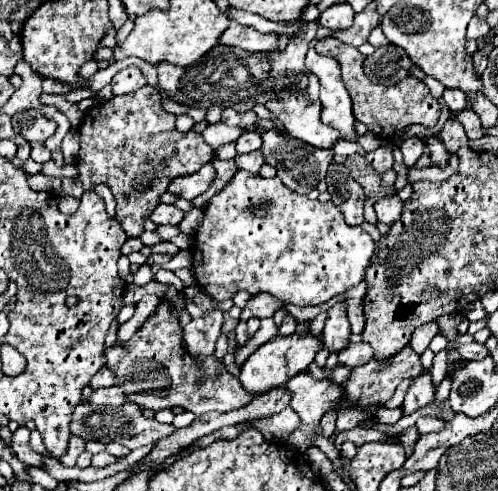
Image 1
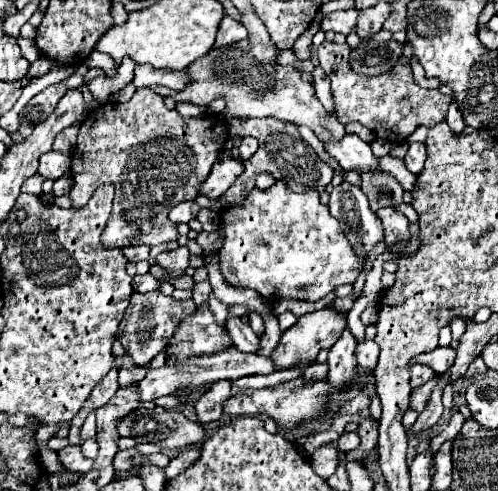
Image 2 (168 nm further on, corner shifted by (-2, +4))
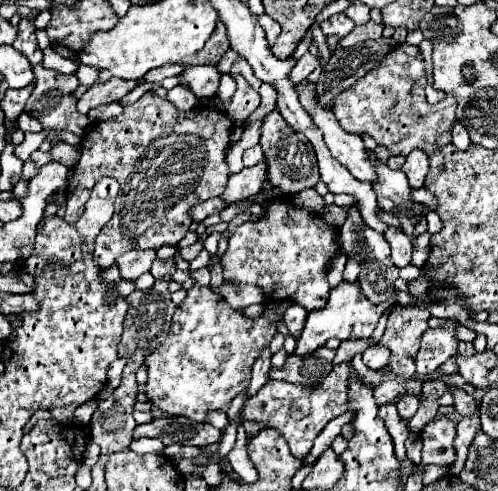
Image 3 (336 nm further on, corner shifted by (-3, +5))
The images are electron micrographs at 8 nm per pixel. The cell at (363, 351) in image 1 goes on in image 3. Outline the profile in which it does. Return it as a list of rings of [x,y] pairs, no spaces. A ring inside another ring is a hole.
[[[381,344],[371,346],[363,352],[363,362],[365,366],[369,366],[371,370],[383,370],[389,364],[389,350],[385,350]]]

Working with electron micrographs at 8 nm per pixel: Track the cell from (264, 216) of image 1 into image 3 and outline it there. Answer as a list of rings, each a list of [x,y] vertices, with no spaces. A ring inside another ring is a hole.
[[[289,200],[285,202],[271,202],[267,206],[267,216],[259,222],[245,222],[241,224],[233,236],[229,238],[229,248],[221,258],[223,276],[233,282],[241,284],[257,284],[267,298],[271,300],[293,300],[301,304],[305,310],[321,310],[329,298],[329,284],[327,284],[327,268],[331,258],[337,254],[337,230],[331,228],[319,216],[299,210]]]

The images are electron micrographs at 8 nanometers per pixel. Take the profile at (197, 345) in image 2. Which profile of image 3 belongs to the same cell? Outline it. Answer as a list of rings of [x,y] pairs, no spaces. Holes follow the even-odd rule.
[[[193,284],[187,290],[185,300],[179,304],[177,312],[173,314],[167,338],[157,346],[153,354],[145,358],[145,366],[147,366],[145,394],[149,396],[149,402],[153,402],[165,414],[185,416],[193,422],[207,422],[209,412],[227,410],[231,400],[237,394],[245,392],[251,380],[253,362],[261,356],[261,350],[269,346],[275,334],[277,334],[277,324],[271,318],[259,316],[251,320],[243,314],[243,310],[233,310],[209,286]]]

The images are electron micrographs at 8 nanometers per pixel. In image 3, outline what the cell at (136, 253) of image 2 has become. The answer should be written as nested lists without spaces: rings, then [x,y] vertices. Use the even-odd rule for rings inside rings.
[[[131,250],[121,254],[121,258],[117,258],[117,266],[121,272],[123,280],[137,280],[143,272],[151,270],[151,264],[155,260],[155,250]]]

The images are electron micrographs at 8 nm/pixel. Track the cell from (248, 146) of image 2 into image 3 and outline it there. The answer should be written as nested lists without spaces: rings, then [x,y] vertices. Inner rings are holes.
[[[259,144],[253,146],[253,148],[249,148],[249,150],[245,150],[245,154],[243,154],[243,162],[245,162],[245,166],[255,166],[261,158],[263,158],[263,150],[261,150]]]

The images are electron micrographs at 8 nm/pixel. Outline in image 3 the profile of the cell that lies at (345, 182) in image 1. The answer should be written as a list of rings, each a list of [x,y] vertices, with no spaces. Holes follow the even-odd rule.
[[[347,208],[347,216],[349,218],[339,228],[339,232],[341,232],[341,240],[345,244],[347,258],[355,258],[361,262],[361,274],[359,274],[361,290],[367,296],[367,300],[373,304],[389,302],[395,292],[395,280],[399,278],[399,268],[393,266],[391,256],[389,256],[389,244],[385,242],[385,238],[381,234],[377,234],[375,230],[369,230],[369,226],[365,226],[361,222],[361,216],[357,214],[355,208]]]

